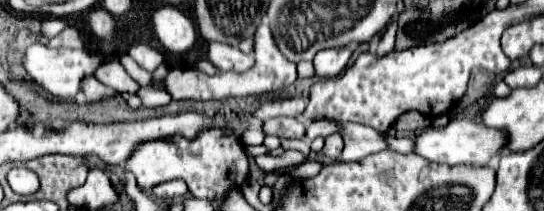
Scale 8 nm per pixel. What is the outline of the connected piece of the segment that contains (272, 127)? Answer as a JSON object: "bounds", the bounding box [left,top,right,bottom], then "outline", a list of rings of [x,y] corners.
{"bounds":[264,117,306,139],"outline":[[[278,117],[278,119],[268,119],[264,123],[266,135],[276,135],[280,139],[304,139],[306,127],[300,119],[292,117]]]}

